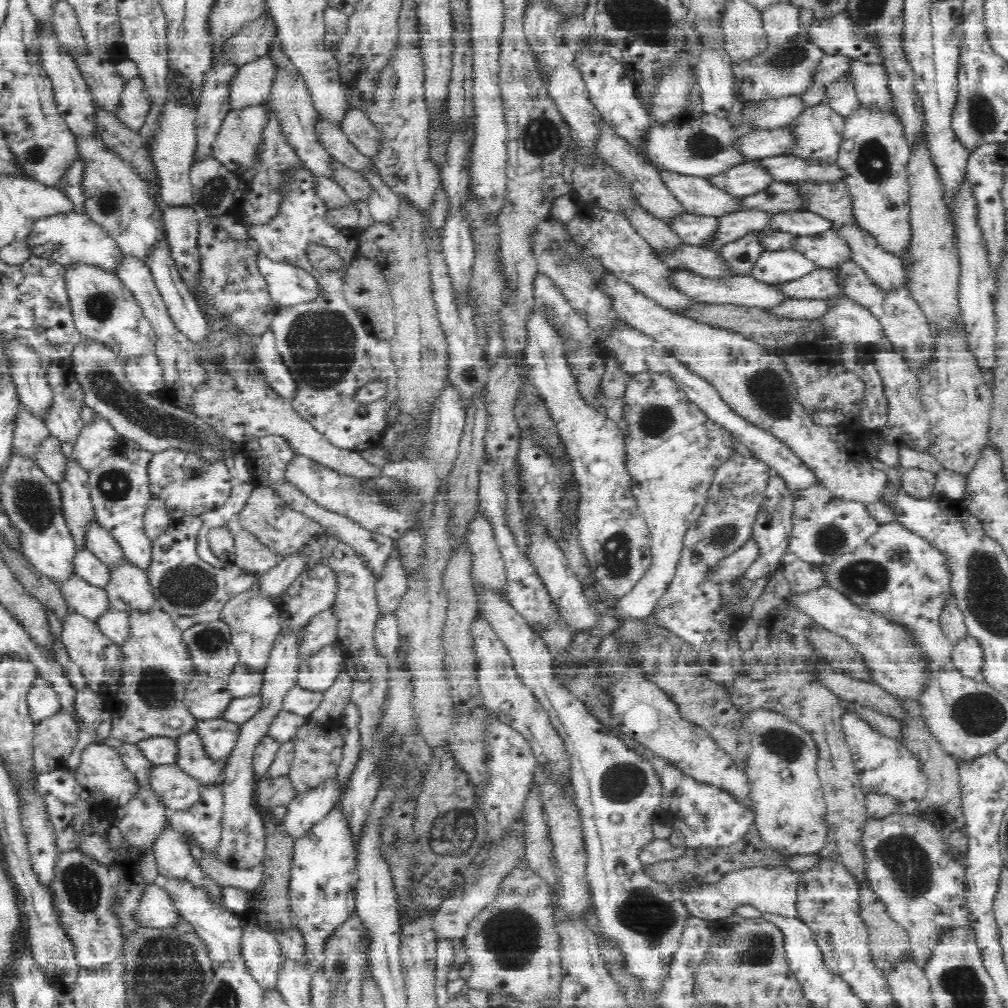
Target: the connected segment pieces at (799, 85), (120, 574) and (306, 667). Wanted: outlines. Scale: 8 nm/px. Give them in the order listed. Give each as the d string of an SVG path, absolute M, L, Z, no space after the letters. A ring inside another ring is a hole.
M800 11L799 19L802 33L791 40L790 46L788 44L784 47L769 46L766 52L751 62L740 67L733 65L739 98L748 96L765 101L780 98L781 95L801 95L815 82L814 76L826 52L812 40L811 26L814 25L812 15L808 14L808 11Z
M125 554L109 568L108 582L103 589L110 608L128 612L130 608L156 606L146 569L132 562Z
M339 646L322 648L311 659L299 664L297 670L297 686L310 692L324 694L338 676L338 667L343 657Z

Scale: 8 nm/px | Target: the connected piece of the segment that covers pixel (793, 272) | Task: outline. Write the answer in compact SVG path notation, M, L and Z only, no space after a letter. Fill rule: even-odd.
M790 250L764 251L756 261L750 275L768 284L788 284L804 279L819 267L804 253Z

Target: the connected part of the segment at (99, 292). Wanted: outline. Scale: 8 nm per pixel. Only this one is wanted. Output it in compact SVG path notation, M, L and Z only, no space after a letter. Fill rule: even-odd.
M74 260L64 265L64 281L73 314L73 323L80 334L110 347L117 355L134 356L152 353L156 338L151 320L144 316L143 308L131 291L117 278L114 271L102 264L88 264Z

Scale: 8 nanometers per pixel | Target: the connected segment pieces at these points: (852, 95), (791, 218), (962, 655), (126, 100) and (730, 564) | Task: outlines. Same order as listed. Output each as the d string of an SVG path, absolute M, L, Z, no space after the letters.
M848 73L842 75L836 82L827 85L821 104L830 107L844 119L859 111L861 104L855 89L854 76Z
M814 211L776 213L769 226L778 231L793 232L799 236L819 235L834 228L834 223Z
M966 636L954 648L954 660L960 672L966 677L982 680L986 660L984 659L984 648L980 640L974 636Z
M136 77L125 82L114 113L126 127L137 132L138 128L144 124L149 106L142 79Z
M754 537L748 539L738 550L735 550L727 559L724 559L719 568L716 568L715 581L744 575L751 564L759 558L761 548L759 541Z

